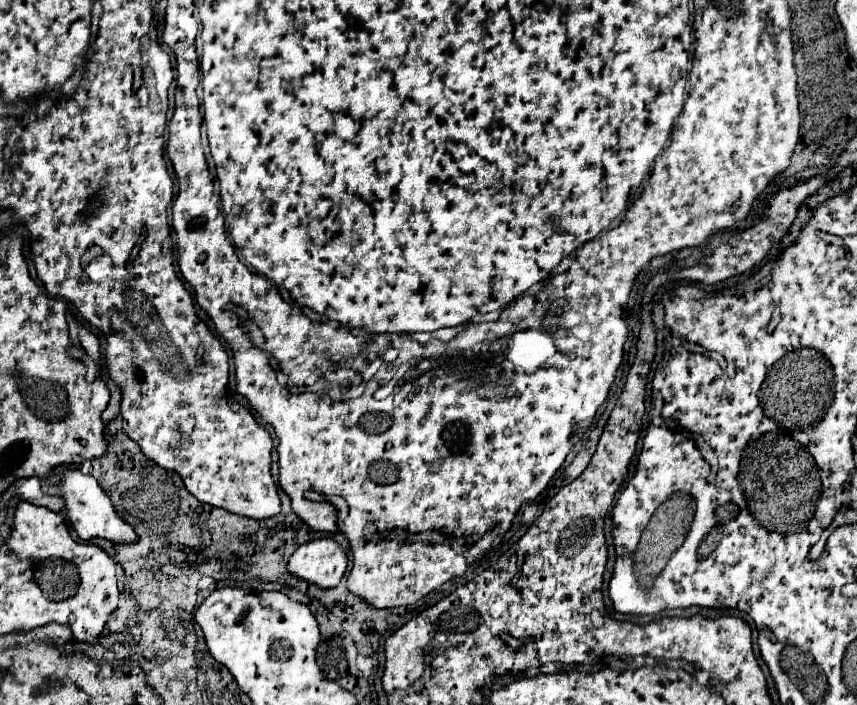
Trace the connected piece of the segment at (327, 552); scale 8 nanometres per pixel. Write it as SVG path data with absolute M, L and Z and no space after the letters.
M332 537L308 541L288 559L288 571L292 575L324 589L336 587L342 581L346 565L348 557Z

